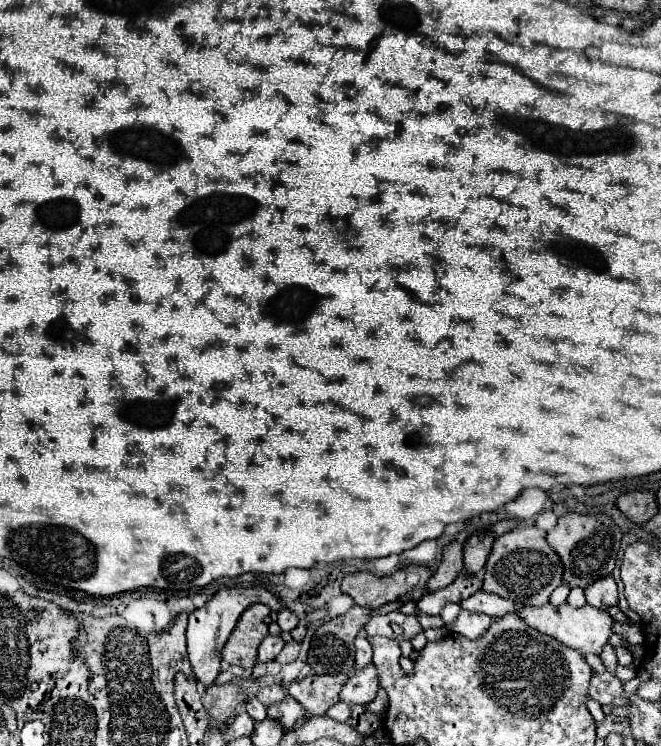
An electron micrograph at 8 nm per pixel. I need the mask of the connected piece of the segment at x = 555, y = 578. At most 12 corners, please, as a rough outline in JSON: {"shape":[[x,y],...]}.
{"shape":[[538,526],[496,538],[484,590],[544,606],[564,564]]}

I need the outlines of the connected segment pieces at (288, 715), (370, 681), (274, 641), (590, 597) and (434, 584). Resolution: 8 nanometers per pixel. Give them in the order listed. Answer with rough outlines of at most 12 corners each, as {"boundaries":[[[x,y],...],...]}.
{"boundaries":[[[290,696],[266,708],[288,730],[303,714]],[[370,664],[350,676],[340,700],[366,706],[376,698],[378,674]],[[272,634],[258,648],[260,662],[274,660],[284,640]],[[612,576],[586,588],[588,604],[606,610],[618,604]],[[464,544],[444,546],[442,562],[428,582],[446,588],[464,570]]]}

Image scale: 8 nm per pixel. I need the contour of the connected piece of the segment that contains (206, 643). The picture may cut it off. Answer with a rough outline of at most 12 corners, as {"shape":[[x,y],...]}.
{"shape":[[222,588],[188,618],[188,658],[208,688],[220,674],[220,650],[240,614],[266,588]]}

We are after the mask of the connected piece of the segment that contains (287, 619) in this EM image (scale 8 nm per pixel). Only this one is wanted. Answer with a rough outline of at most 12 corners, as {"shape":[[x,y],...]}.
{"shape":[[288,608],[278,612],[278,624],[282,630],[294,630],[298,618]]}

